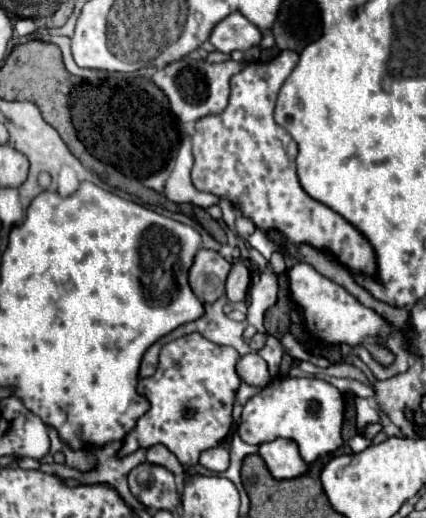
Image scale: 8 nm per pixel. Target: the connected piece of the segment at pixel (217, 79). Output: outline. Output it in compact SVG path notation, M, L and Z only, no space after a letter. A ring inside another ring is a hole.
M183 57L175 63L169 63L167 67L159 69L153 75L153 81L157 87L161 87L169 99L171 111L175 113L175 117L181 123L187 121L197 121L205 115L211 113L221 113L227 107L229 101L229 93L231 93L231 75L241 71L241 63L235 61L225 61L225 63L207 63L203 59L191 59L191 57Z

